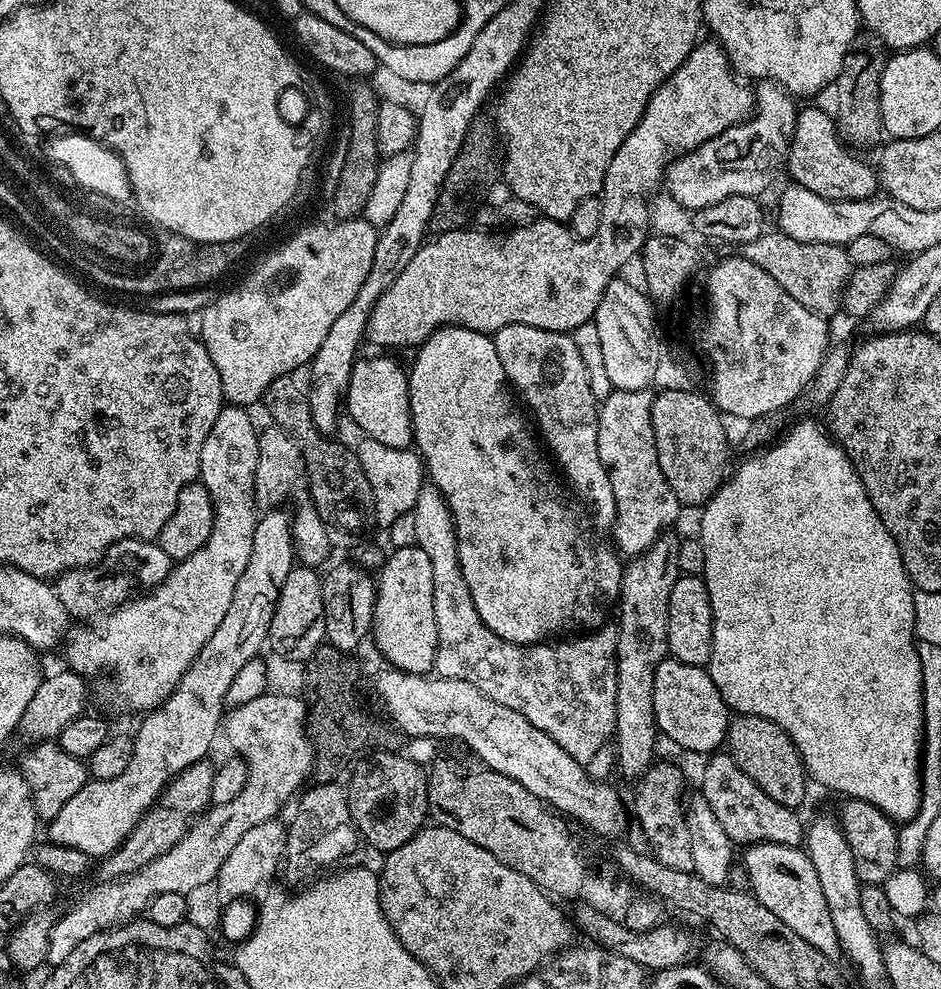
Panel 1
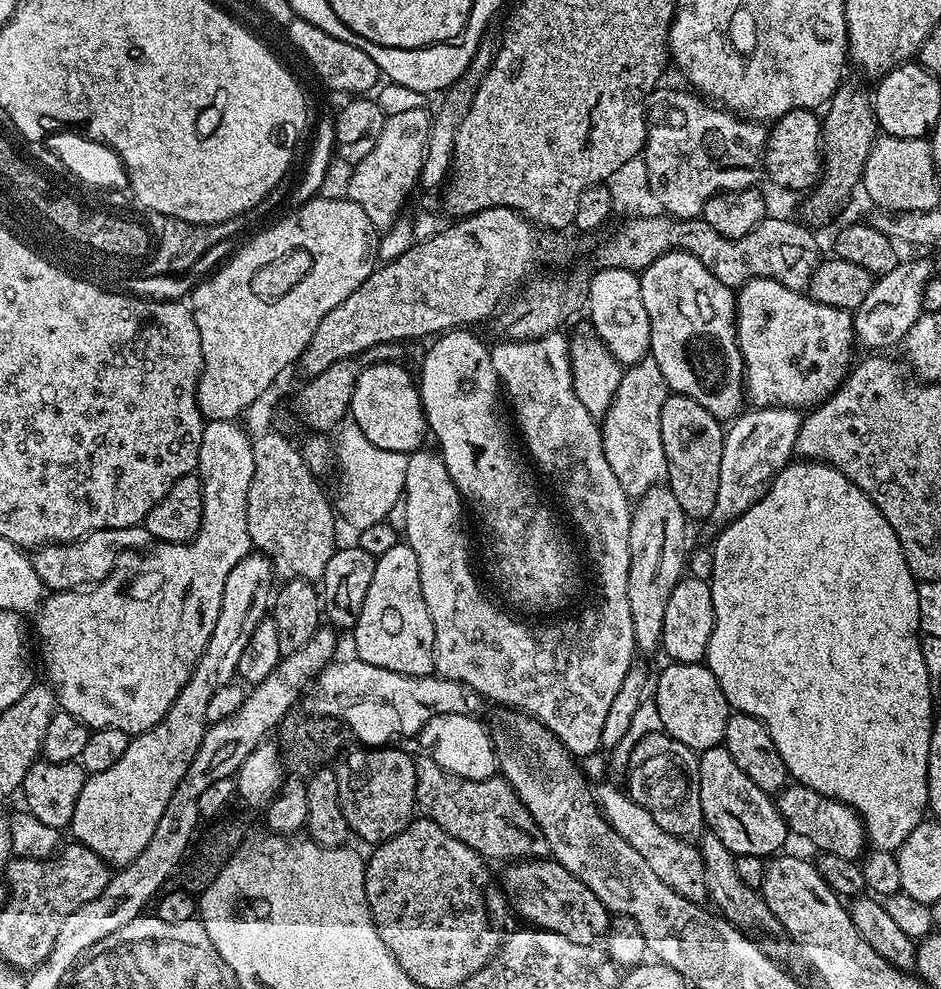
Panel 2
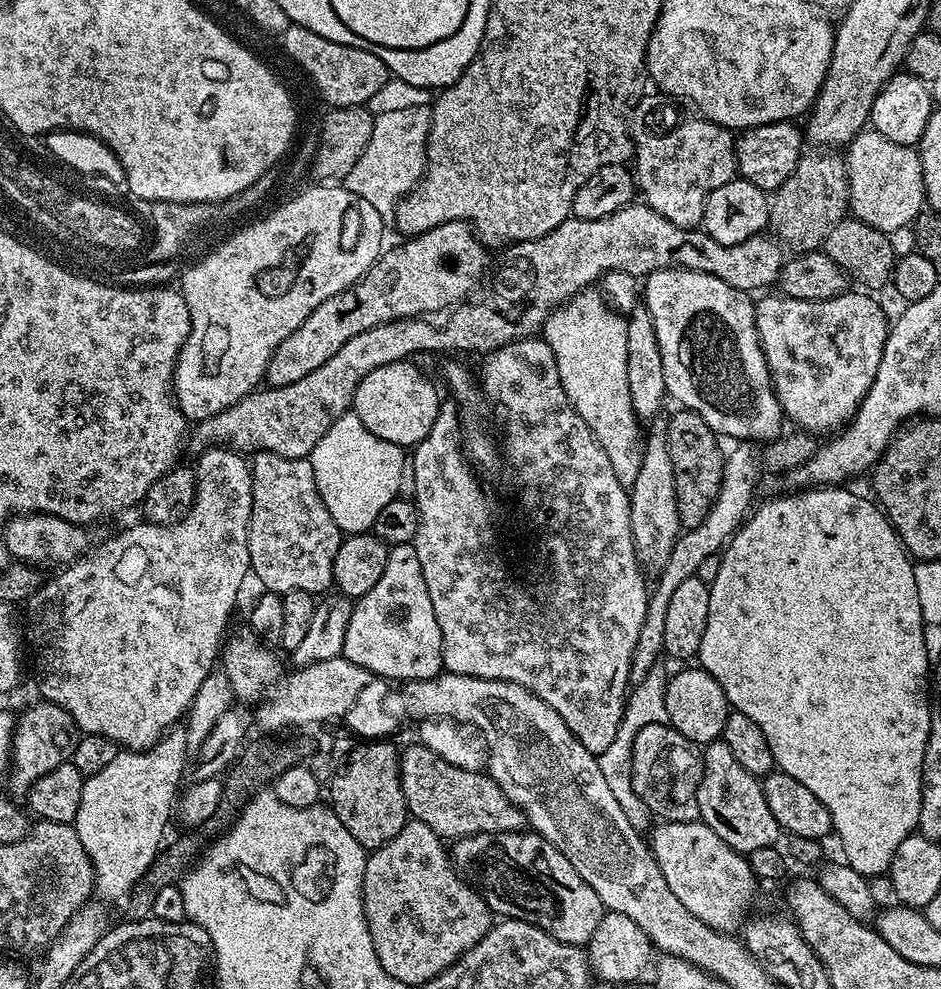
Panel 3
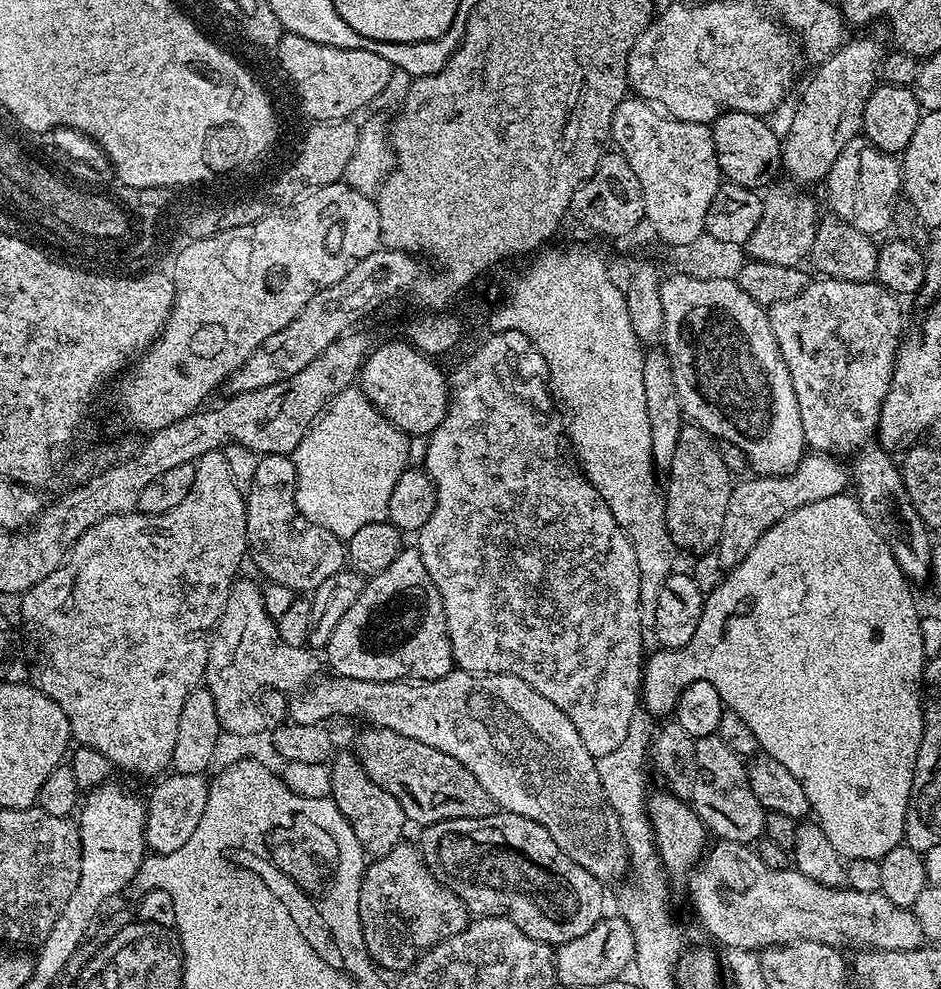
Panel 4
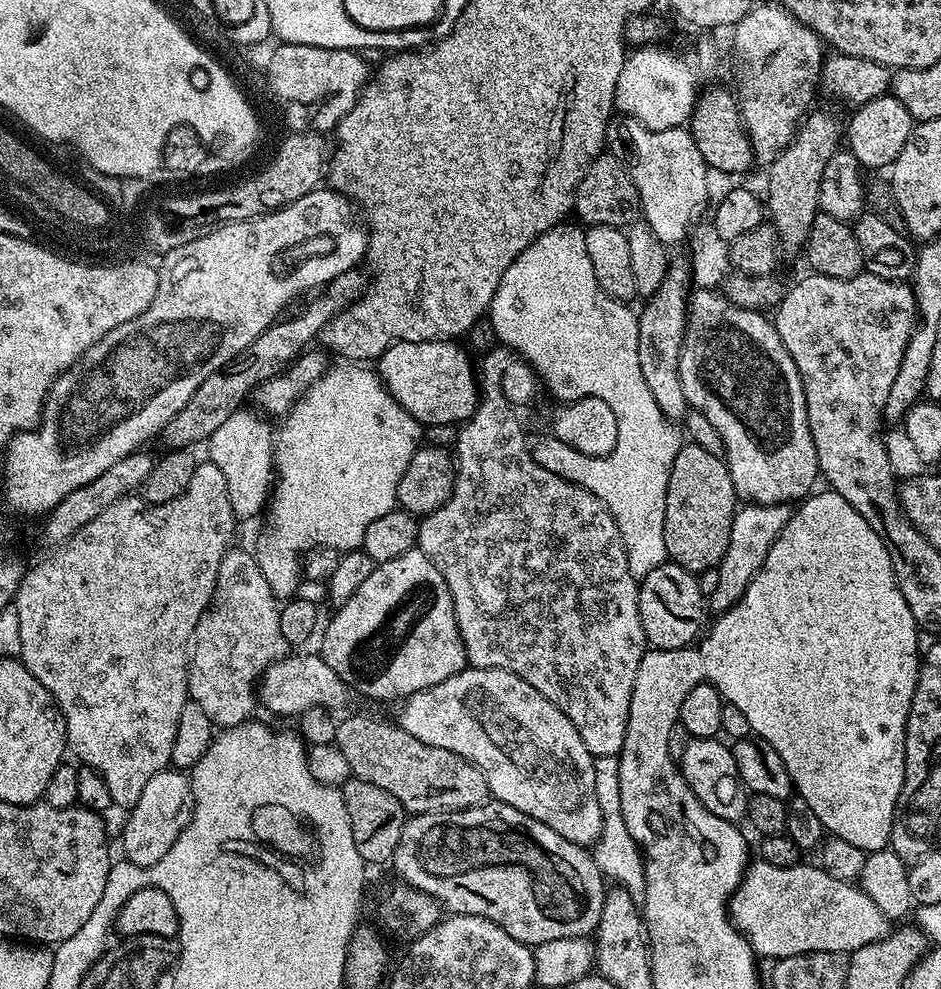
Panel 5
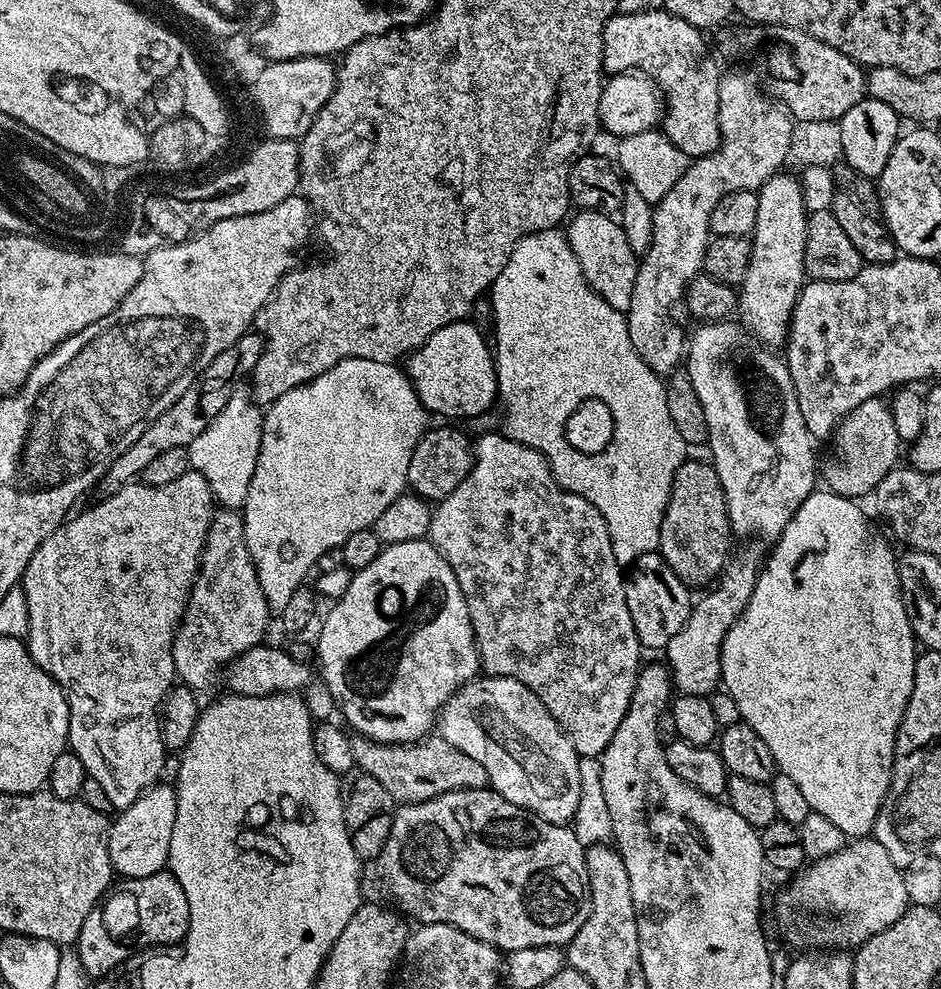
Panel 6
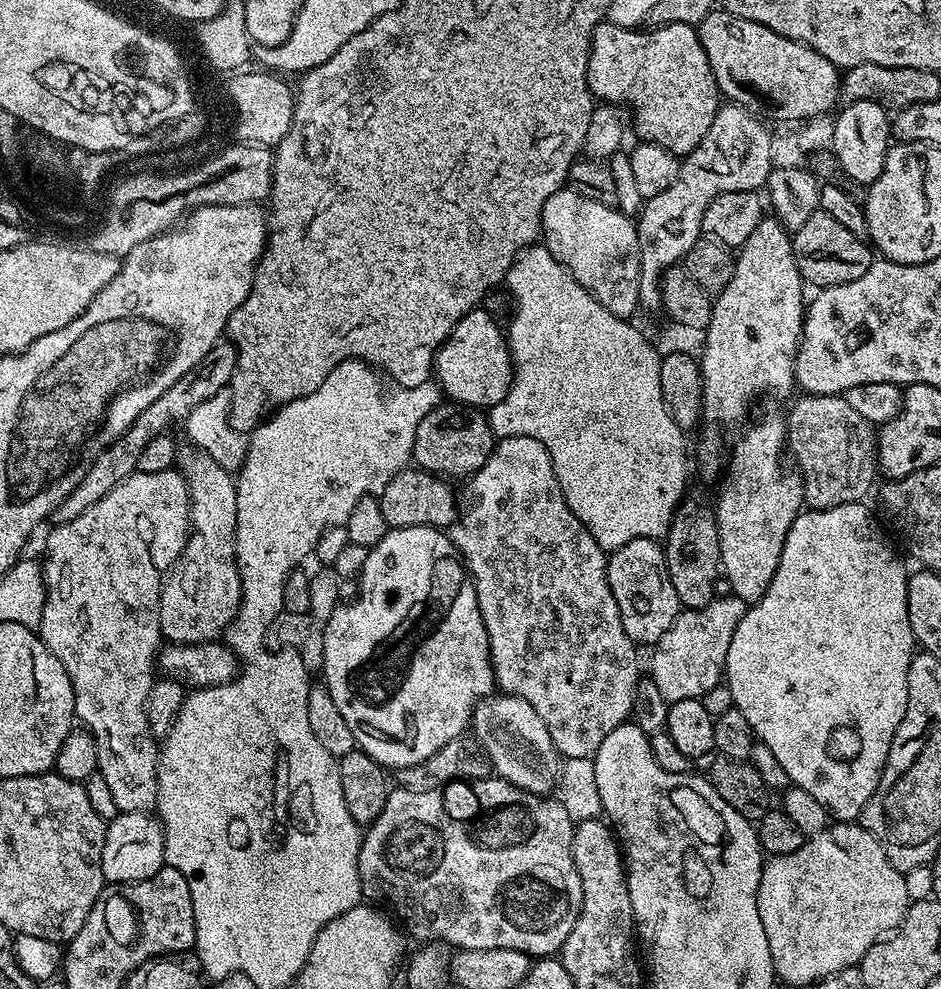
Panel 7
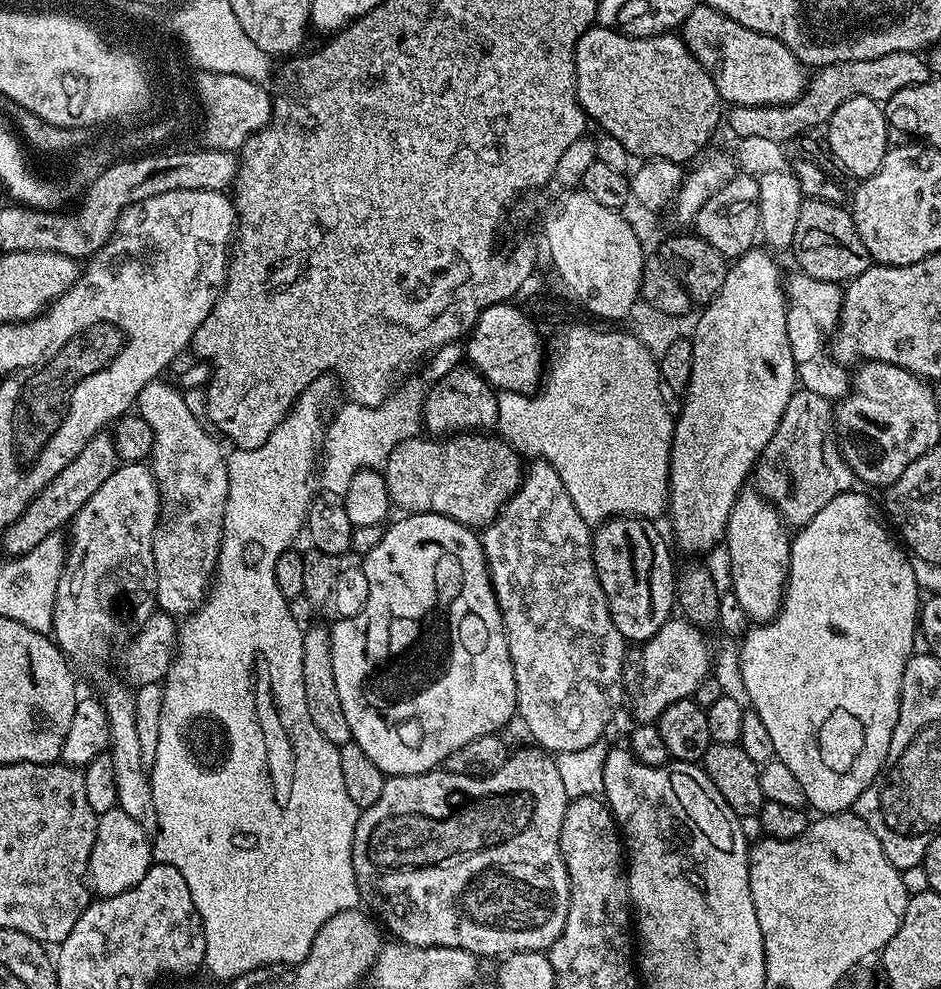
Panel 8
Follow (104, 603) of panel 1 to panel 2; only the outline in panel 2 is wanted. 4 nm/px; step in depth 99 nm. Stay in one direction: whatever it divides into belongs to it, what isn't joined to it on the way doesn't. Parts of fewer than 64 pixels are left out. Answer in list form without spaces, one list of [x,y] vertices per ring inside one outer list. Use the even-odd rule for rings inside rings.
[[[144,526],[100,529],[85,534],[79,540],[73,540],[71,544],[45,544],[43,548],[35,549],[30,559],[45,589],[52,592],[70,592],[85,586],[95,586],[109,579],[113,575],[112,567],[115,566],[116,559],[123,552],[128,552],[131,548],[147,549],[153,540]]]

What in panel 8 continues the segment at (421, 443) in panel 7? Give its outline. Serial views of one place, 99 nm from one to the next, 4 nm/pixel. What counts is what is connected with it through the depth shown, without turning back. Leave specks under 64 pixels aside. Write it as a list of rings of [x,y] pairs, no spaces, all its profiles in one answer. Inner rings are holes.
[[[468,366],[450,370],[429,387],[422,405],[422,428],[429,437],[447,438],[462,432],[483,433],[496,428],[498,392],[479,372]]]

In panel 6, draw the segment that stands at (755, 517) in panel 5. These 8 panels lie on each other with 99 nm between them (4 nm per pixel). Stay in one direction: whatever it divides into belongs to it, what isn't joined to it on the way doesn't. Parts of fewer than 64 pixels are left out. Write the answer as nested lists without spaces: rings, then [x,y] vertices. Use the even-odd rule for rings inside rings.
[[[756,542],[749,544],[752,545],[742,549],[740,553],[737,551],[729,559],[715,585],[716,592],[702,597],[701,600],[699,597],[693,603],[686,626],[682,626],[682,630],[678,630],[678,634],[674,634],[674,638],[668,643],[666,663],[672,674],[673,685],[683,695],[708,696],[717,691],[721,683],[720,655],[724,639],[730,626],[734,626],[742,610],[746,610],[746,606],[752,601],[756,577],[762,571],[762,554],[759,554],[761,545]]]

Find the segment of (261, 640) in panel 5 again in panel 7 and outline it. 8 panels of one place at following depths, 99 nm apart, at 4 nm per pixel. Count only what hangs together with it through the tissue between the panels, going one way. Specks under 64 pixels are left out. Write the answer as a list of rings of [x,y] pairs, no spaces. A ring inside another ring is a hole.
[[[195,446],[181,451],[178,468],[188,483],[190,518],[192,523],[188,541],[176,563],[168,569],[160,586],[160,634],[173,644],[206,644],[216,642],[227,633],[232,619],[240,609],[242,582],[236,561],[236,527],[238,526],[238,498],[233,473],[224,469],[206,453]]]

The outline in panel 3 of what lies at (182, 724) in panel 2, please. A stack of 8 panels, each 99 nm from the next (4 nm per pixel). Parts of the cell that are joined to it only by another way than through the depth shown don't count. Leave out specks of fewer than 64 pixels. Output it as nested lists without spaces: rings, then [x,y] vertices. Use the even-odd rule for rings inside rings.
[[[173,726],[154,747],[117,751],[114,762],[98,770],[98,774],[85,779],[82,786],[82,806],[78,806],[74,827],[78,838],[82,838],[82,846],[92,863],[94,892],[101,901],[123,901],[134,882],[138,882],[138,878],[142,878],[142,874],[146,874],[146,870],[150,870],[150,866],[156,861],[156,856],[165,843],[164,827],[167,826],[168,819],[174,816],[174,801],[182,788],[180,779],[186,776],[184,759],[188,752],[190,746],[186,742],[183,727]]]

